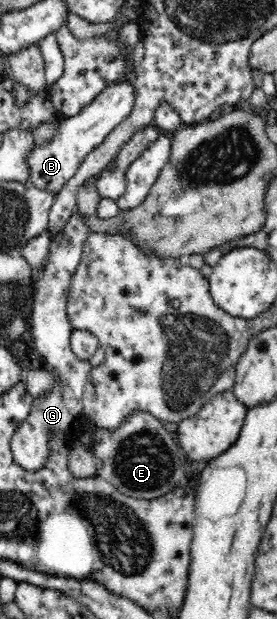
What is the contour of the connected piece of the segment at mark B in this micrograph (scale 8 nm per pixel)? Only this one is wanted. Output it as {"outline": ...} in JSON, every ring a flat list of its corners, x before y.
{"outline":[[133,62,131,72,127,77,108,84,87,106,81,109,78,116,67,118,57,130,57,135,51,138,47,146,33,146,33,152,29,154,29,167,31,167,31,180,39,190,49,194,57,194,61,187,77,172,83,159,100,145,134,105,135,89,133,85]]}

